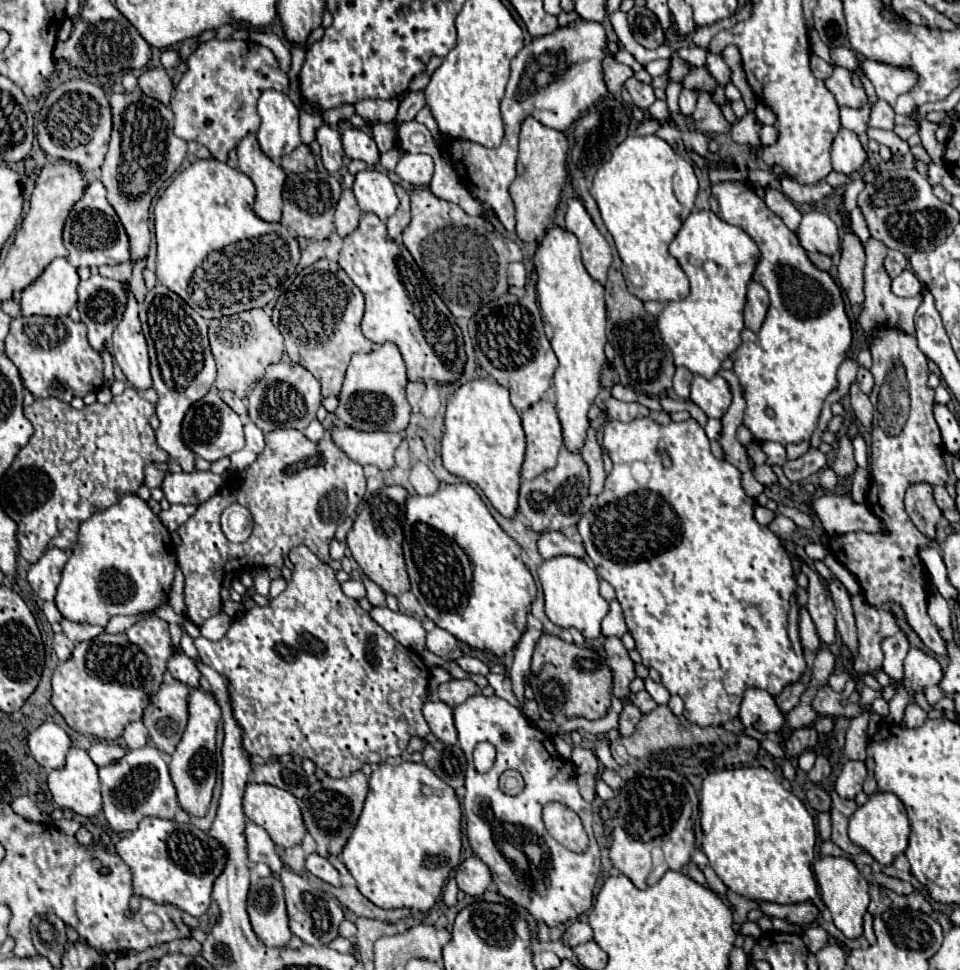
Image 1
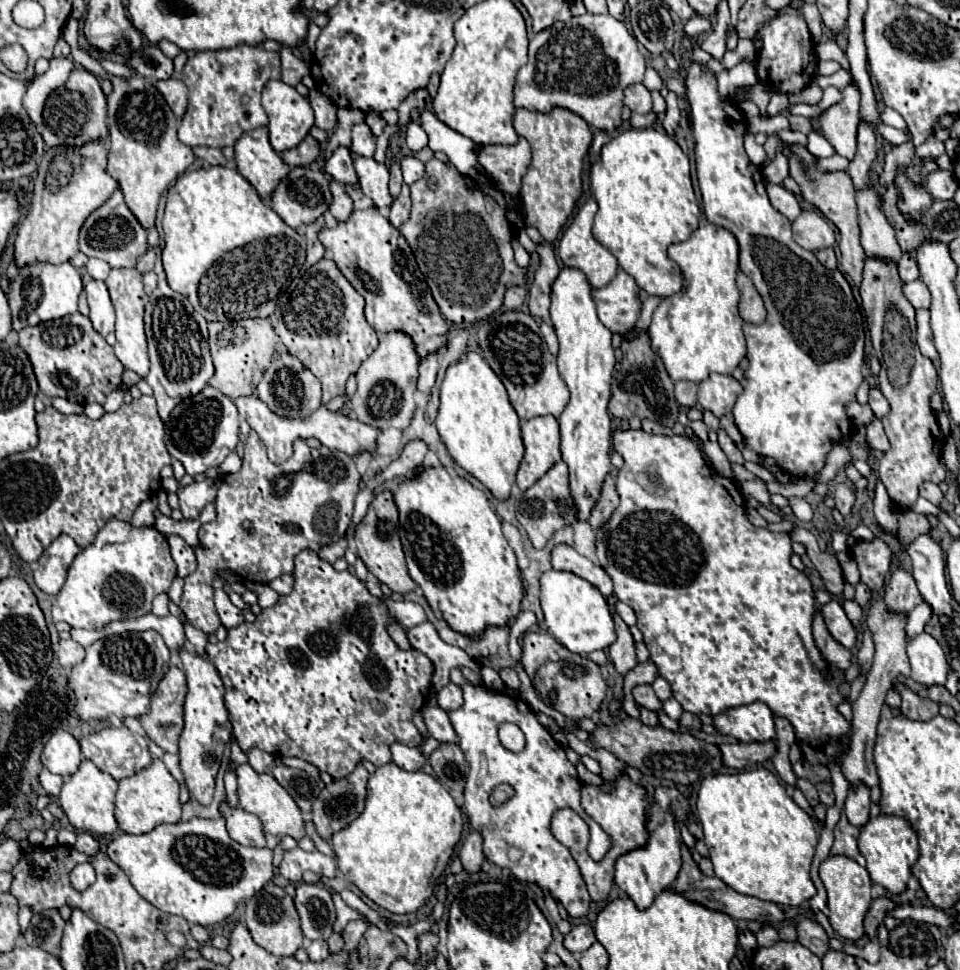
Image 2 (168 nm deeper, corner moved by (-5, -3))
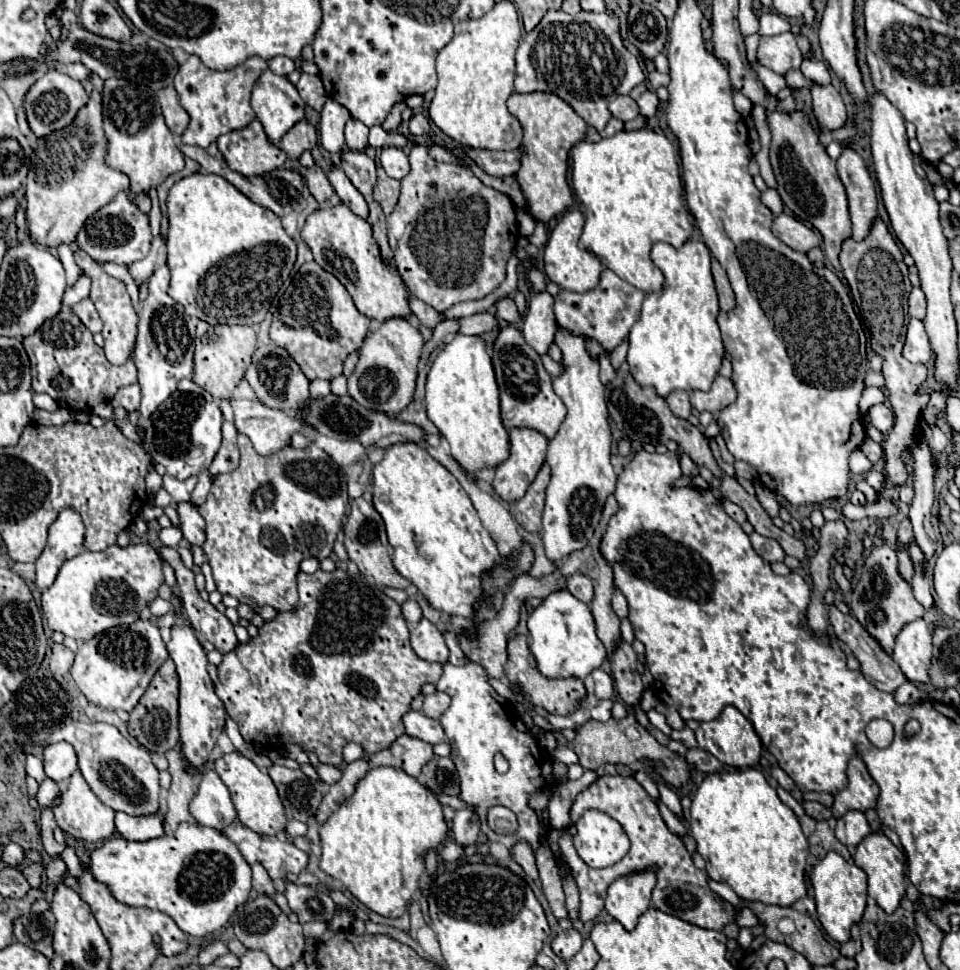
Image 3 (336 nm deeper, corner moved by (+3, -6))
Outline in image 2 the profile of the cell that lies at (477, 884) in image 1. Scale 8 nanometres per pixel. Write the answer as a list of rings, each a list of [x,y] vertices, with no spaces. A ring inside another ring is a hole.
[[[472,830],[466,836],[466,840],[464,840],[462,848],[460,848],[460,860],[462,860],[462,866],[468,872],[480,870],[484,854],[482,854],[482,834],[478,830]]]

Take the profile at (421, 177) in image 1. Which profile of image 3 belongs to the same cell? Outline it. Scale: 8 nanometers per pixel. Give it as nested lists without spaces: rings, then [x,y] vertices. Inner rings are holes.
[[[386,147],[382,149],[380,155],[380,163],[384,167],[384,171],[388,173],[388,177],[392,179],[404,179],[410,173],[410,163],[408,163],[408,155],[404,149],[398,147]]]

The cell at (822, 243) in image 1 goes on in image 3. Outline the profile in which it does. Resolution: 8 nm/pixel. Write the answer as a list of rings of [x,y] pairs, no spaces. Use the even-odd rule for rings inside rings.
[[[782,213],[774,219],[772,233],[780,241],[784,241],[788,247],[792,247],[794,251],[800,251],[800,253],[808,253],[810,249],[820,245],[820,235],[788,213]]]

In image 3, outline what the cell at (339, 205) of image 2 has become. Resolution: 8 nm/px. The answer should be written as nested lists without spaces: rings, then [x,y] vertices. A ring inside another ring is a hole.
[[[314,165],[314,167],[308,169],[306,187],[308,187],[308,191],[312,193],[312,197],[314,197],[320,205],[324,205],[324,203],[334,195],[334,187],[330,185],[326,173],[324,173],[318,165]]]

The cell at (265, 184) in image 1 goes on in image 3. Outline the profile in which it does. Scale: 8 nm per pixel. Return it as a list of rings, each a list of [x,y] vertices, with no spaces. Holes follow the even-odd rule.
[[[254,119],[248,127],[230,131],[218,139],[228,167],[246,177],[258,177],[284,165],[286,153],[272,145],[262,129],[262,123]]]

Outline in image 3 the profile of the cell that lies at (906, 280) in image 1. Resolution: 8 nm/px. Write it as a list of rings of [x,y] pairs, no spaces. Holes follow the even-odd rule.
[[[912,287],[910,295],[908,295],[908,313],[918,319],[926,317],[926,299],[924,299],[924,293],[920,287]]]

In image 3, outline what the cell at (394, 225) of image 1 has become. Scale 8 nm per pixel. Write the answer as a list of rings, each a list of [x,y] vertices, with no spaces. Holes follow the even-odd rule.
[[[378,165],[378,181],[376,181],[376,187],[374,187],[374,199],[382,205],[384,215],[390,215],[394,211],[398,195],[400,195],[400,181],[390,179],[384,173],[384,169]]]

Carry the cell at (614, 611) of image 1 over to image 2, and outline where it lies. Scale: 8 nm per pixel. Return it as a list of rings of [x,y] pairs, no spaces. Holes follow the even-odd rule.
[[[616,602],[616,612],[620,614],[620,618],[622,618],[628,626],[634,626],[634,624],[636,624],[636,614],[634,614],[634,610],[632,610],[628,604]]]

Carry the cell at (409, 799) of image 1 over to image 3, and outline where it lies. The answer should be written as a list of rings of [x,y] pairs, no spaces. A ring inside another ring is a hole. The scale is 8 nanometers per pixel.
[[[374,767],[356,785],[354,795],[334,811],[320,827],[322,859],[320,867],[332,879],[340,881],[360,903],[382,917],[402,917],[408,901],[418,891],[418,881],[424,875],[424,857],[428,849],[436,849],[446,841],[448,825],[444,821],[438,799],[414,777],[394,767]]]

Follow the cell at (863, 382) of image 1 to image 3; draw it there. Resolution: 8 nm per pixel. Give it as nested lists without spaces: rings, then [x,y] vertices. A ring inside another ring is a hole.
[[[884,403],[872,405],[872,407],[868,409],[868,417],[870,417],[870,423],[872,423],[876,429],[880,429],[882,433],[888,433],[890,427],[894,425],[894,413],[892,413],[892,409],[890,409],[888,405],[884,405]]]

